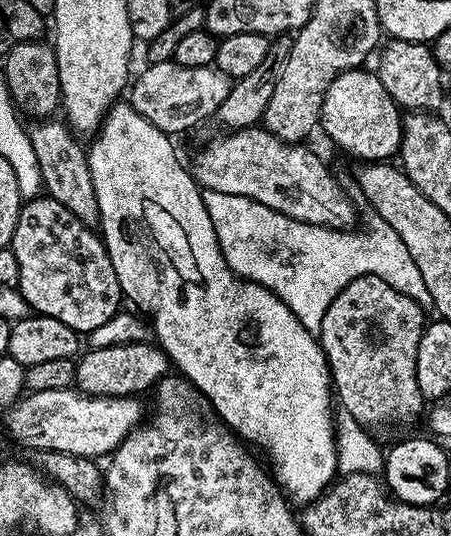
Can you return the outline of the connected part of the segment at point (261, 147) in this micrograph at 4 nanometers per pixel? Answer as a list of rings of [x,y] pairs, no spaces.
[[[261,125],[243,127],[222,133],[192,163],[192,174],[199,188],[248,197],[276,209],[301,223],[331,227],[344,231],[355,226],[354,203],[342,192],[326,163],[302,143],[286,143]]]

